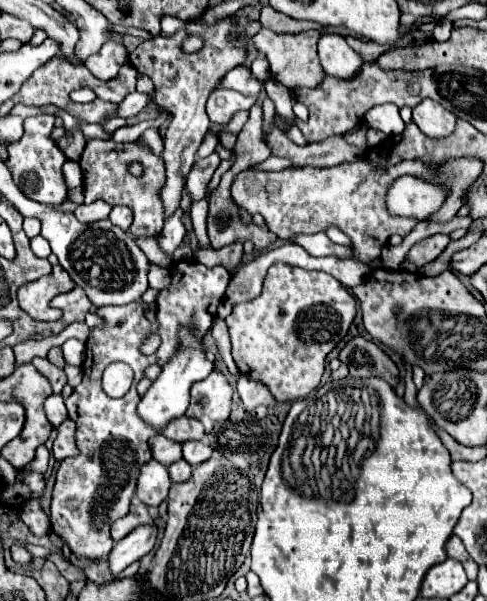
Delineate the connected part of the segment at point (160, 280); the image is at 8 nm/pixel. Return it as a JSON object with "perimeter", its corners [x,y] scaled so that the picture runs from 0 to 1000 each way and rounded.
{"perimeter":[[[310,441],[310,448],[306,448],[306,474],[314,481],[331,484],[331,481],[339,481],[347,474],[347,468],[351,464],[347,464],[347,451],[343,448],[326,448],[326,444]]]}

